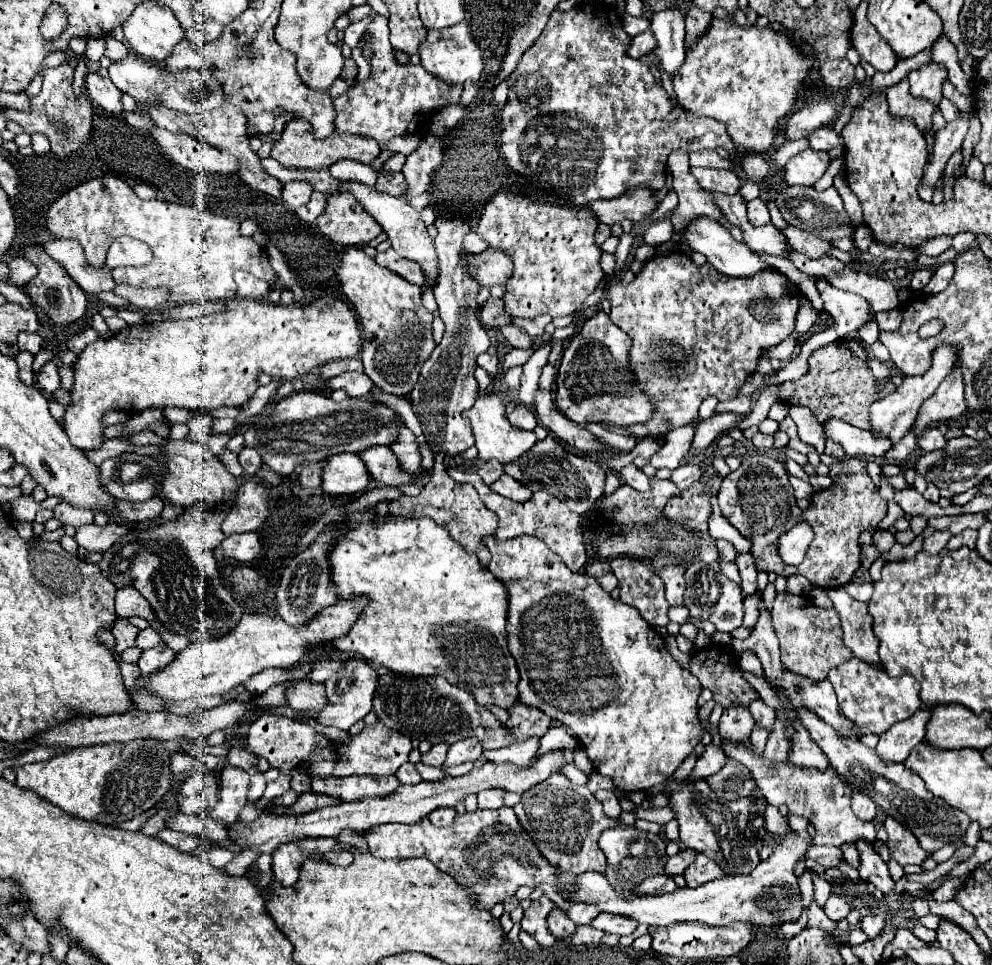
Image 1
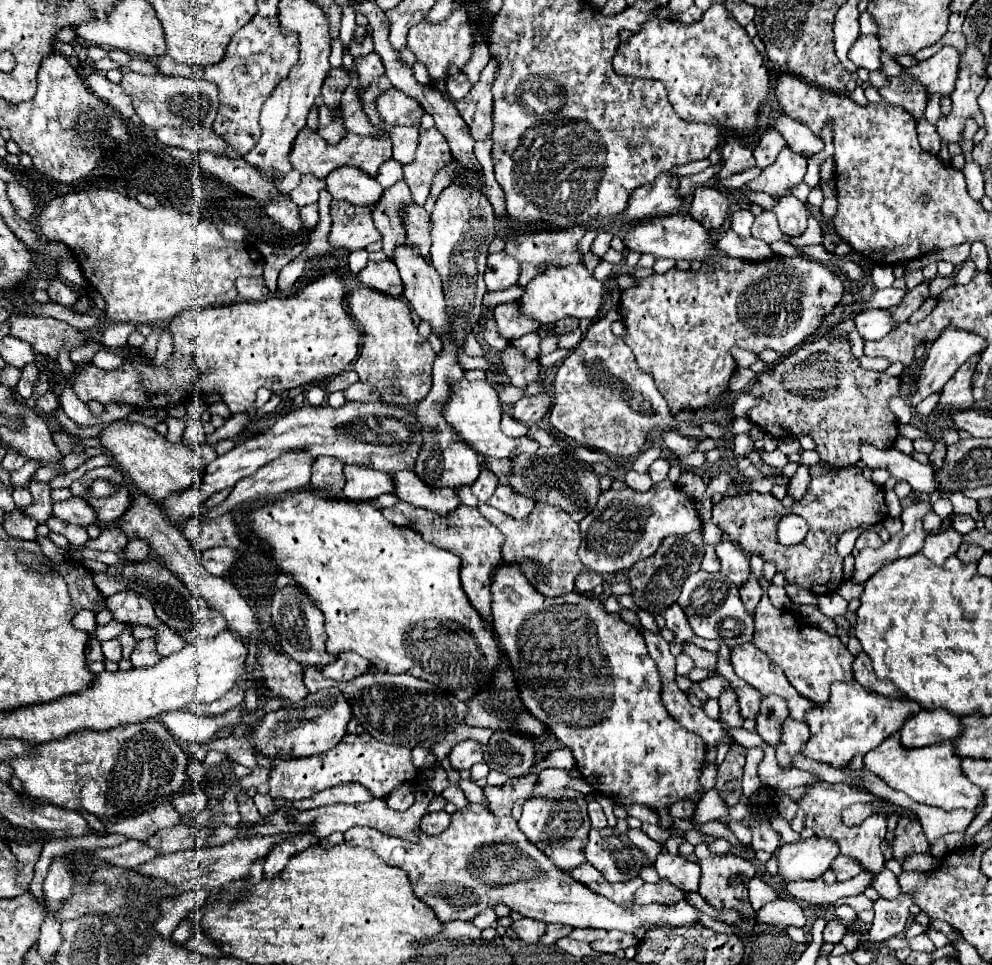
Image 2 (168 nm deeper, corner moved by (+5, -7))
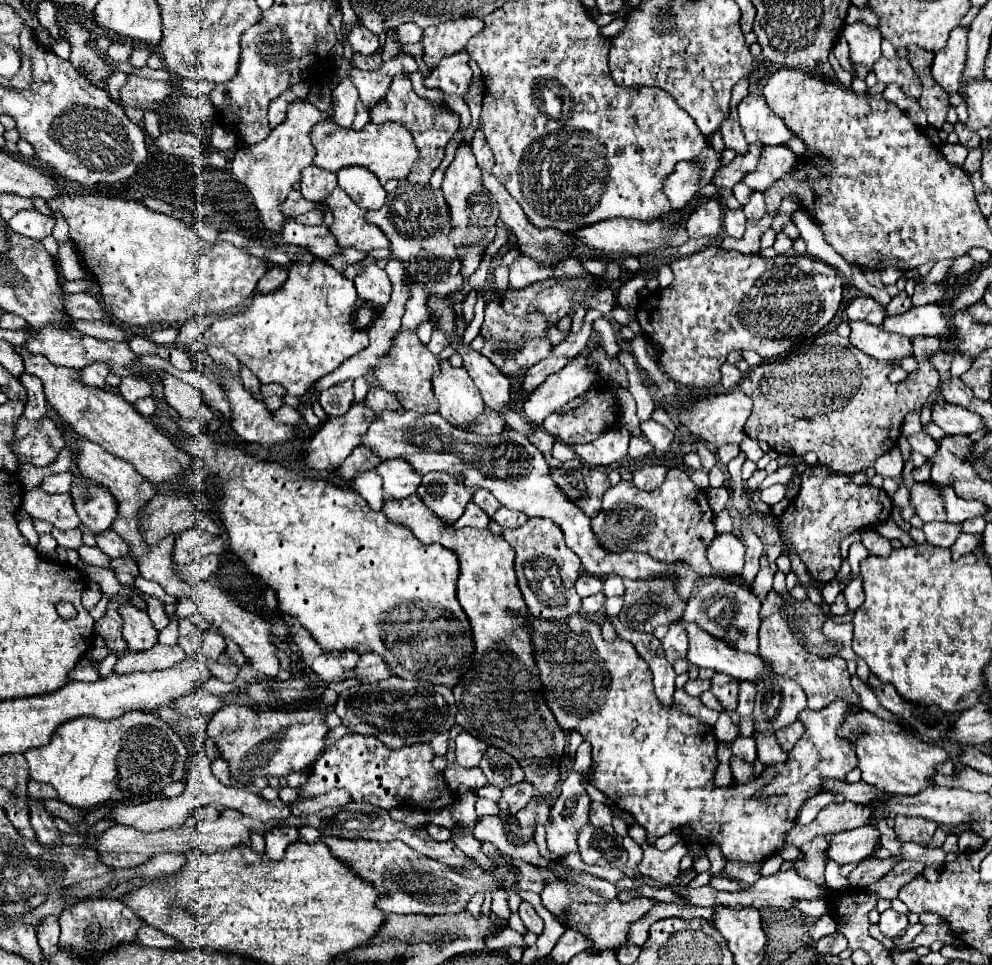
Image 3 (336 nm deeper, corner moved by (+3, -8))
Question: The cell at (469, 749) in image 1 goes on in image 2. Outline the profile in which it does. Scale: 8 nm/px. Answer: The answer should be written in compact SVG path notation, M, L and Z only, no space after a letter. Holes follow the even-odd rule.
M462 740L450 752L450 764L458 770L470 770L476 762L482 762L482 746L476 740Z

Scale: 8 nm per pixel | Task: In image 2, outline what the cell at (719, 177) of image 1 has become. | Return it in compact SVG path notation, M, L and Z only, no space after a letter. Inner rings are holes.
M698 188L688 212L704 228L716 230L728 216L728 200L716 188Z

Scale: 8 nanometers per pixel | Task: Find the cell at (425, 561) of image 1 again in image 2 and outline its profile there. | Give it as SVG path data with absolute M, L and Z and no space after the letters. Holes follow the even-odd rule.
M294 492L262 508L252 508L246 522L250 530L270 546L278 570L290 574L294 584L322 610L328 636L326 650L330 654L356 652L372 660L372 666L380 672L410 672L416 678L452 692L462 702L472 698L476 686L496 672L500 656L494 630L466 600L458 574L460 558L424 542L412 528L394 526L374 504Z

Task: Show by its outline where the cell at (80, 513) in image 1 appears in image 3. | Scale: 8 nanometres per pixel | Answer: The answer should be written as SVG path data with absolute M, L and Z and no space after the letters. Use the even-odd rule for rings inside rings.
M53 528L51 534L60 547L66 547L66 549L78 549L78 547L82 545L82 531L80 531L80 529L60 531L57 528Z

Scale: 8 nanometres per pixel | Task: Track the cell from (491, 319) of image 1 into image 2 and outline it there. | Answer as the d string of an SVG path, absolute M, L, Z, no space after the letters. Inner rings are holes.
M518 300L510 302L510 304L496 306L494 318L496 318L496 324L498 324L498 332L510 342L524 336L524 334L538 332L540 326L542 326L542 322L520 314L520 302Z

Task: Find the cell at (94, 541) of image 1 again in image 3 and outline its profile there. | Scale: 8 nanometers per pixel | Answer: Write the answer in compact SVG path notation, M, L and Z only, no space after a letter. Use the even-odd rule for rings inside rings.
M112 529L100 533L100 535L96 537L96 541L98 541L98 547L100 547L106 555L110 555L110 557L114 557L114 559L128 555L128 545L126 545L126 541L124 541L118 533L114 533Z

